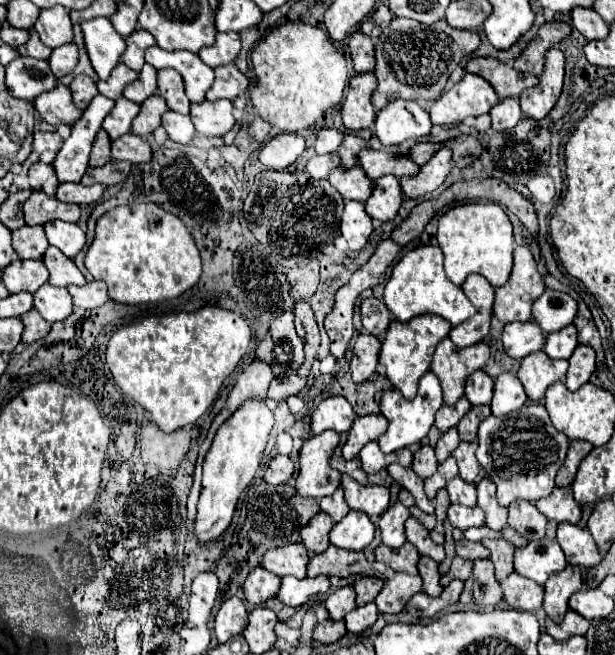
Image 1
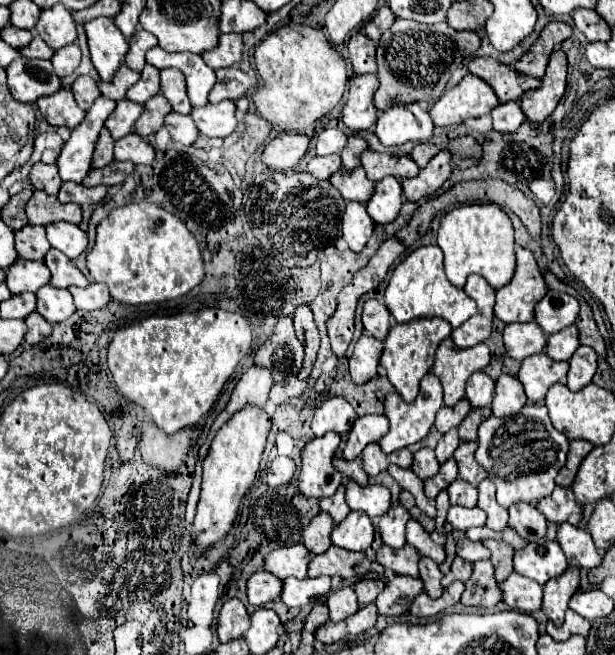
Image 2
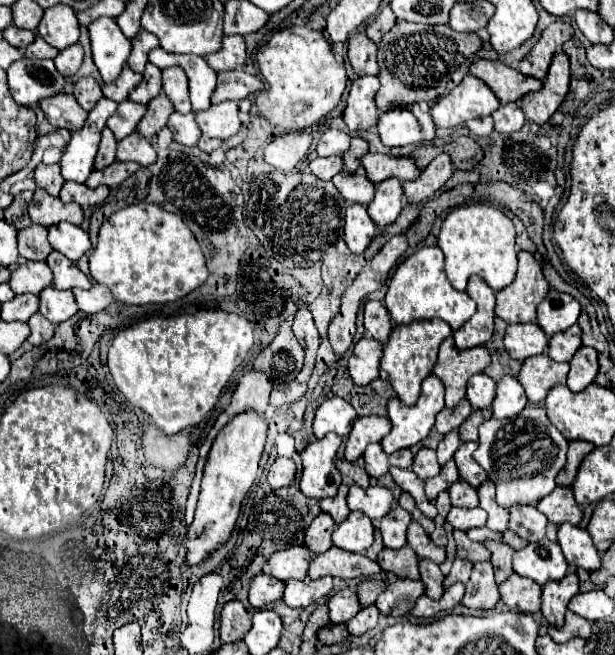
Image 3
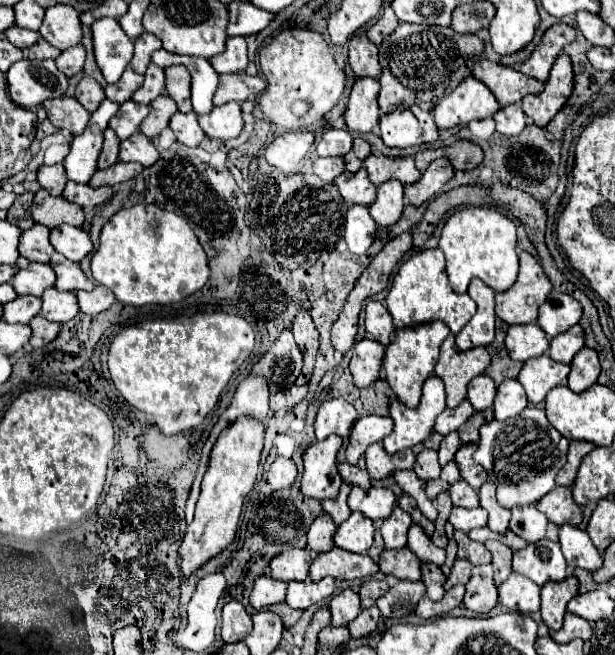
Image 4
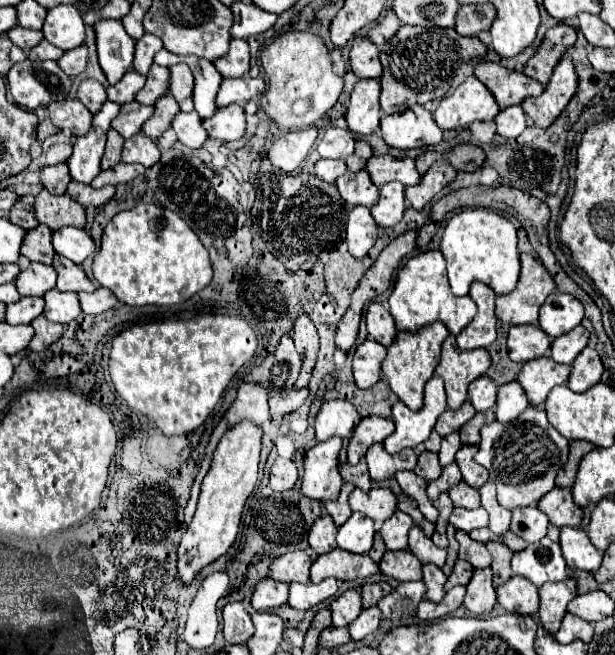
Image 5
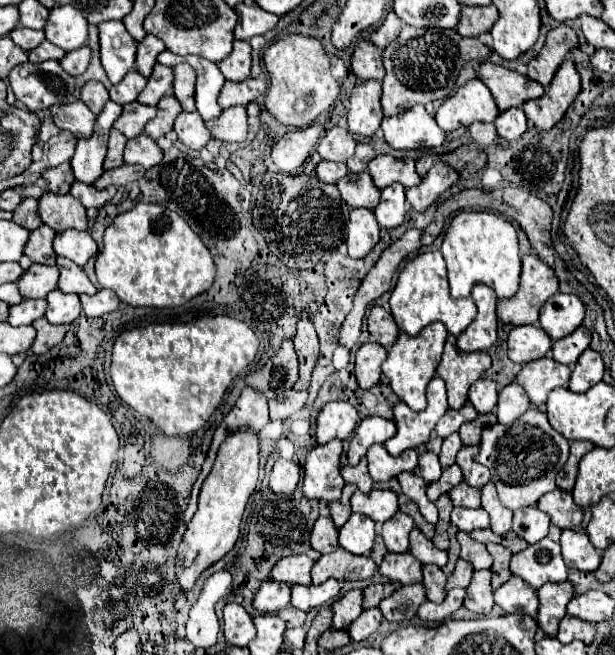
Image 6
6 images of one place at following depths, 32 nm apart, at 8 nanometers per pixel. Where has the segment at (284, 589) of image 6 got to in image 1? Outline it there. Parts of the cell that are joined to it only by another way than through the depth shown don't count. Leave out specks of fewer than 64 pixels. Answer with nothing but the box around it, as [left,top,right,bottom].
[244,568,280,606]

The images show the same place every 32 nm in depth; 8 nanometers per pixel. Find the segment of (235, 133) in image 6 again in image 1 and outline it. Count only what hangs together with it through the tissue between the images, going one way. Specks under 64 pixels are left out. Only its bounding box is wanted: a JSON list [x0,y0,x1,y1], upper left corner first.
[190,100,236,136]

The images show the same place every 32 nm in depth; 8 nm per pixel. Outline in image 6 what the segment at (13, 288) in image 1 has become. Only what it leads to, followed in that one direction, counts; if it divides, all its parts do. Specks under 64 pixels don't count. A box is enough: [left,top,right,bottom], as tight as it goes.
[18,264,60,300]

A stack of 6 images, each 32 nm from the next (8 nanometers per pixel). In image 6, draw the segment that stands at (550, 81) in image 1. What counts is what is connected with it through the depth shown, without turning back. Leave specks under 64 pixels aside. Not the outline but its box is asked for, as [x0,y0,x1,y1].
[522,58,582,130]

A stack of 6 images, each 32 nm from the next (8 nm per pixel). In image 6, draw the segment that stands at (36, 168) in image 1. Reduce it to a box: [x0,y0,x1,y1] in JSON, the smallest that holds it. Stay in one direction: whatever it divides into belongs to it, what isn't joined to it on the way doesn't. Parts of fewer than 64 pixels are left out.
[42,162,74,194]

